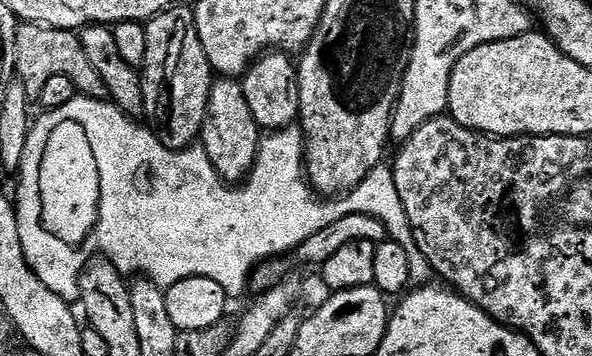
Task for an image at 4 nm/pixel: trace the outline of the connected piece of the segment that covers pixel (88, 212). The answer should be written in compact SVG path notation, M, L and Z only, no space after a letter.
M76 97L68 101L68 105L60 105L60 109L47 111L39 114L33 120L30 132L28 133L28 145L24 145L24 161L16 172L18 178L18 199L16 198L16 210L18 213L18 229L20 231L20 245L24 249L24 257L28 265L48 287L52 293L56 293L62 299L74 301L78 299L78 280L82 277L82 270L91 263L95 256L109 261L124 277L141 277L149 279L160 288L168 288L176 285L176 281L184 281L188 277L208 277L216 281L226 290L227 296L234 297L248 287L250 274L260 263L267 259L276 259L285 256L285 251L293 252L312 233L320 233L320 229L328 229L340 217L349 215L367 215L384 225L386 232L394 231L409 232L410 222L408 213L404 213L404 201L400 201L400 193L396 193L394 184L394 172L389 166L380 165L360 181L356 189L352 189L347 195L341 197L330 197L323 201L316 194L313 187L304 178L304 136L297 126L288 127L285 131L276 131L267 134L258 144L258 159L250 170L248 178L241 185L223 183L222 178L216 173L212 161L208 161L208 153L200 145L185 147L182 151L170 151L158 140L157 135L149 126L141 127L138 121L131 116L124 114L115 103L106 99L88 99Z

